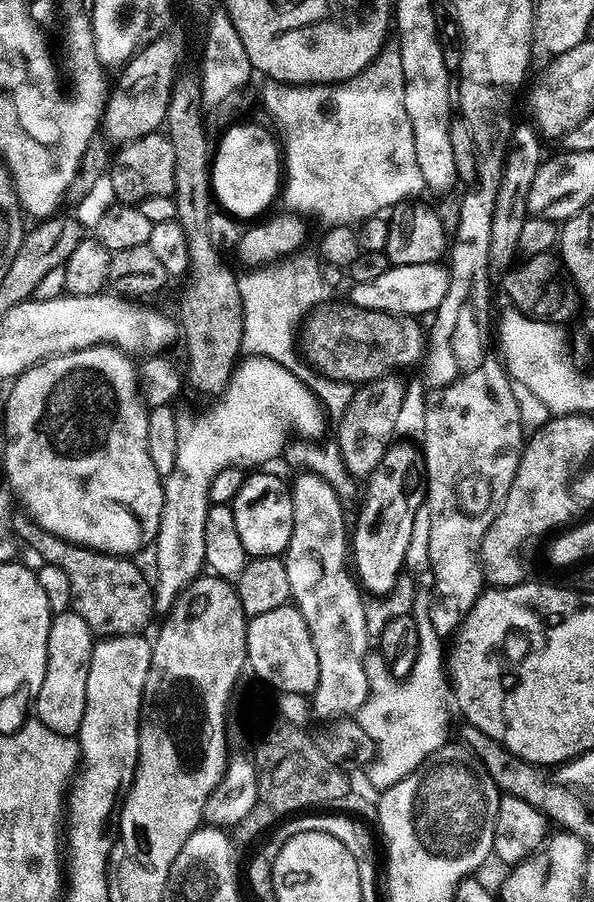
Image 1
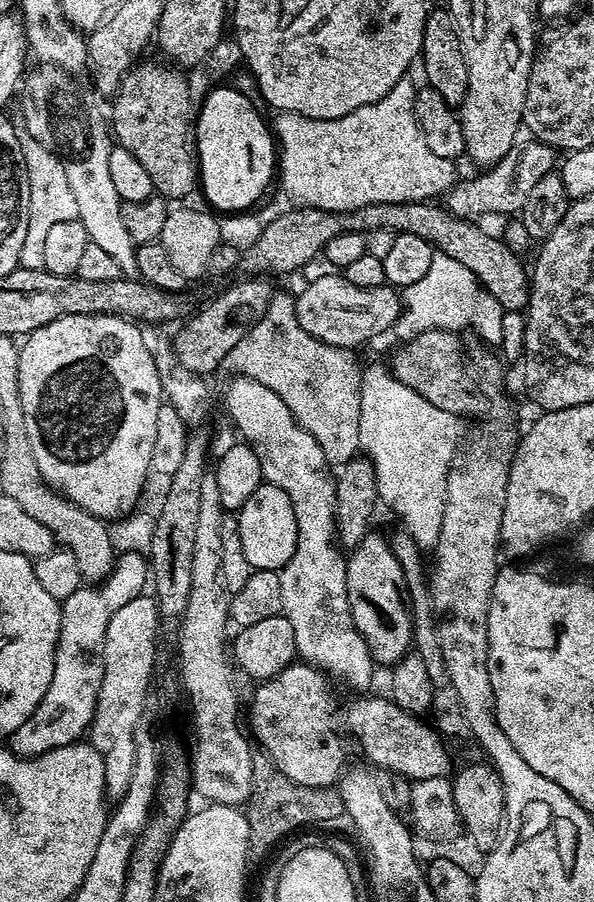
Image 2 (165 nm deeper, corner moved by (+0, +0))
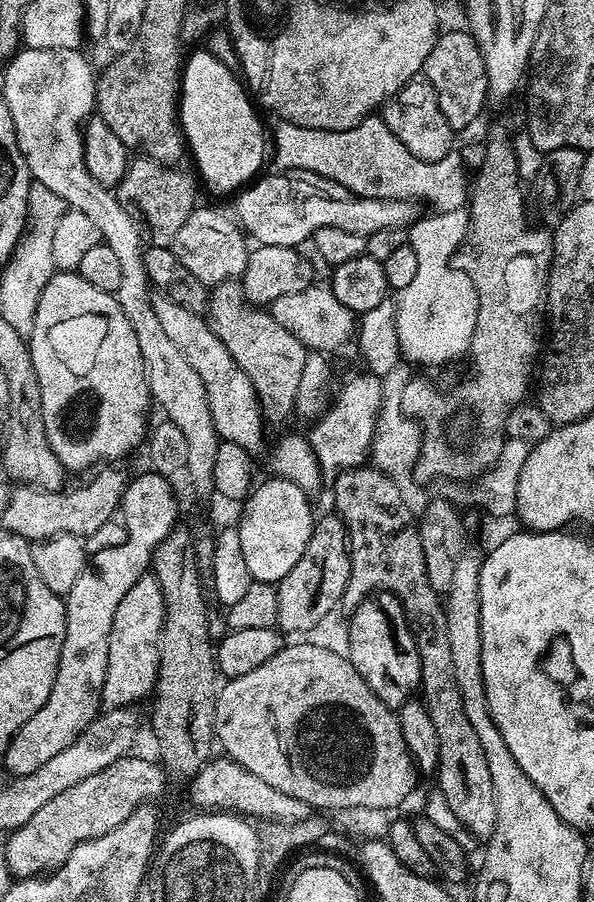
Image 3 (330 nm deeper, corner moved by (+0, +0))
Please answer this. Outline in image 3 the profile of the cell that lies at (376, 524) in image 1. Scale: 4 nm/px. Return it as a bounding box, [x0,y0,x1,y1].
[346,590,420,710]

